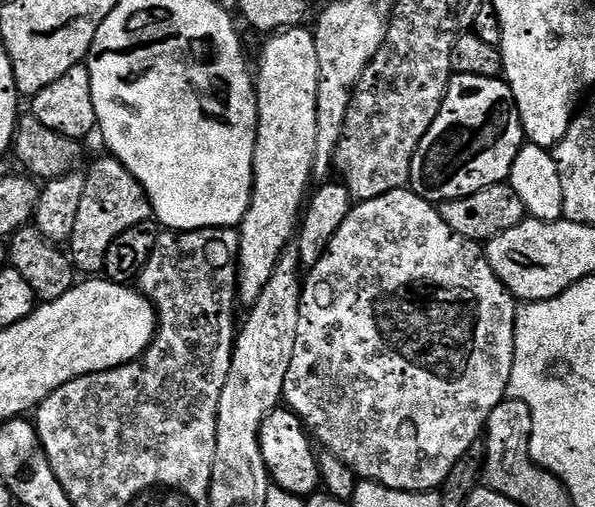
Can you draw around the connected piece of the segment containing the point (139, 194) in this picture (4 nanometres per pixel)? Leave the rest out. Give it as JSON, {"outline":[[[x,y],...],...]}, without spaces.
{"outline":[[[103,155],[100,161],[92,163],[85,176],[87,182],[81,208],[77,210],[77,224],[73,226],[69,242],[69,256],[80,274],[99,275],[103,273],[109,243],[113,243],[121,231],[129,231],[129,227],[137,227],[137,223],[152,220],[153,214],[141,183],[133,179],[130,171],[116,157]]]}

